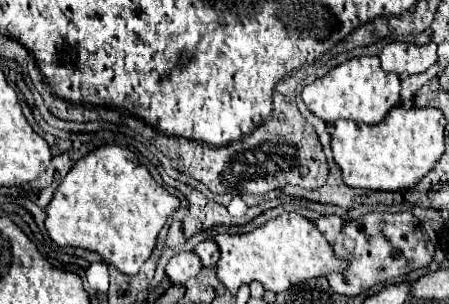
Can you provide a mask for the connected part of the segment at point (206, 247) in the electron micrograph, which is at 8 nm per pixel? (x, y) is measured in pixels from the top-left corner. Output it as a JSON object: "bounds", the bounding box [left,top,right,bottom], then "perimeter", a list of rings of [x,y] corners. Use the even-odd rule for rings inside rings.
{"bounds":[193,239,219,267],"perimeter":[[[213,239],[201,241],[199,245],[195,245],[193,251],[199,255],[199,259],[201,259],[201,263],[203,263],[205,267],[215,267],[215,263],[217,263],[217,259],[219,259],[219,249],[215,247],[215,241],[213,241]],[[213,251],[215,251],[215,255],[213,255]],[[207,255],[209,255],[209,259],[207,259]],[[205,261],[213,261],[213,263],[205,263]]]}

